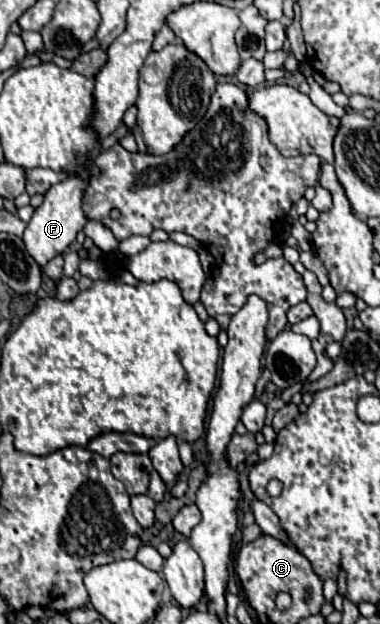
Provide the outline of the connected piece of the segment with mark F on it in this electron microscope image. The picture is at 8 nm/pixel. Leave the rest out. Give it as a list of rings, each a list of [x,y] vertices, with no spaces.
[[[68,178],[60,184],[54,184],[46,196],[42,206],[34,212],[32,220],[28,222],[24,230],[24,244],[30,256],[36,260],[36,264],[42,268],[48,260],[52,260],[58,254],[64,254],[66,248],[76,240],[76,234],[84,228],[86,216],[82,212],[82,194],[84,194],[84,180],[82,178]]]

